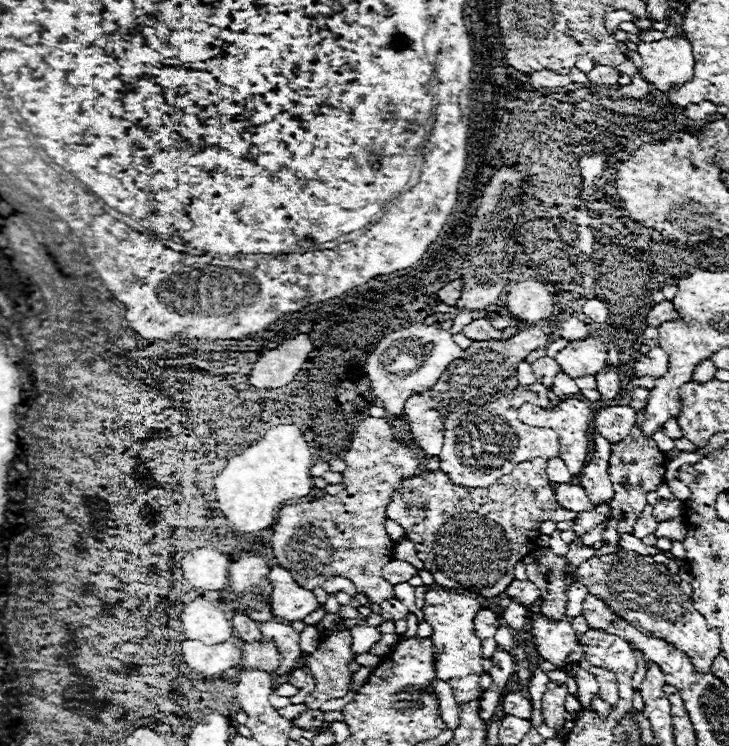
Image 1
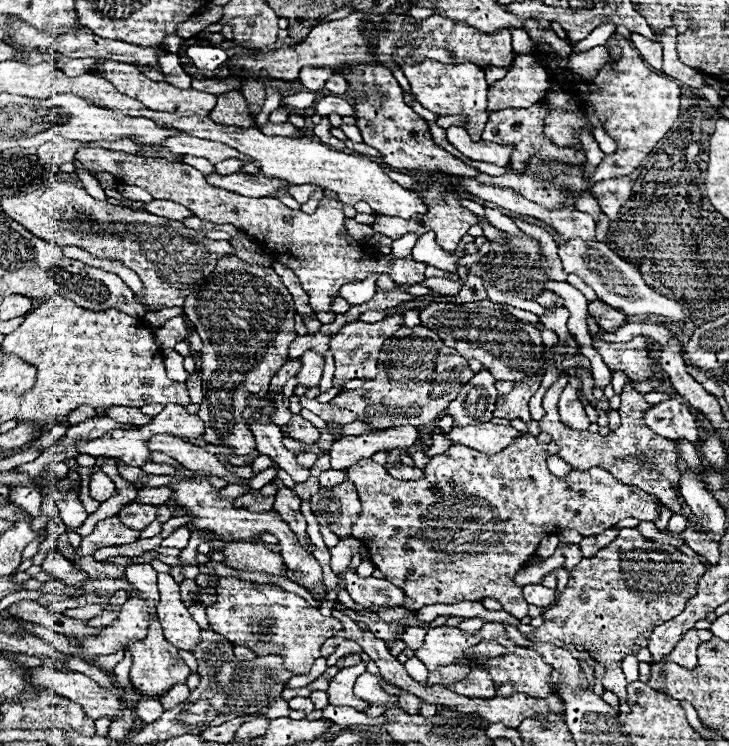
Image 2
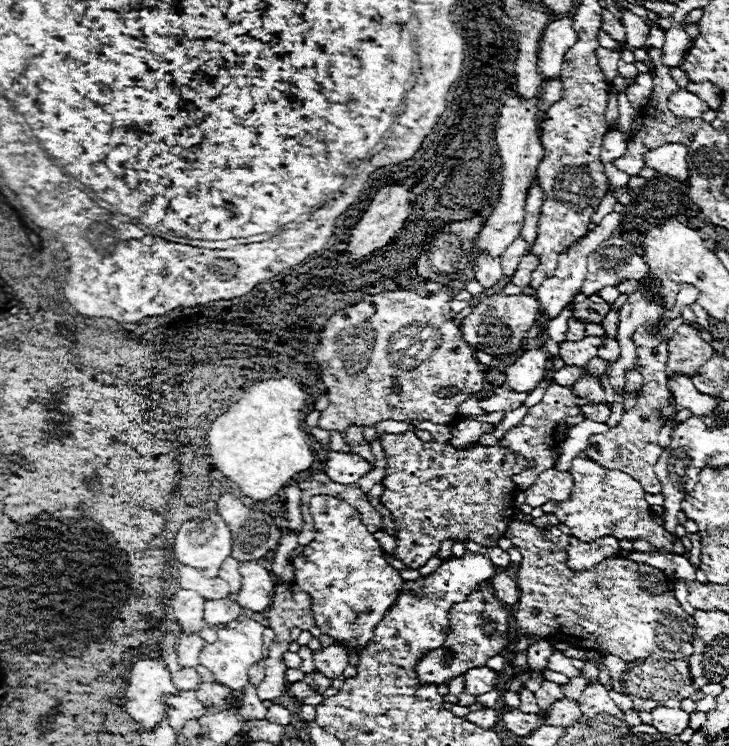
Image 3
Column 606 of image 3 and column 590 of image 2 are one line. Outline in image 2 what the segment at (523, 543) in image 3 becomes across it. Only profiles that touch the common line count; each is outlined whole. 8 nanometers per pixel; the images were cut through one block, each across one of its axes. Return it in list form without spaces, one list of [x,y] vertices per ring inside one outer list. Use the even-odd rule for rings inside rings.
[[[622,528],[620,536],[614,542],[598,550],[596,556],[584,558],[574,566],[564,592],[560,592],[556,602],[552,602],[552,606],[544,610],[544,624],[526,638],[530,642],[550,642],[554,646],[582,644],[604,666],[604,690],[614,692],[620,700],[624,700],[627,681],[620,671],[620,662],[624,660],[624,656],[638,654],[640,648],[646,648],[652,630],[660,626],[660,622],[668,622],[668,618],[676,618],[676,614],[684,610],[688,598],[696,596],[696,586],[704,576],[704,570],[706,566],[700,560],[682,554],[676,546],[652,542],[644,538],[636,528]]]

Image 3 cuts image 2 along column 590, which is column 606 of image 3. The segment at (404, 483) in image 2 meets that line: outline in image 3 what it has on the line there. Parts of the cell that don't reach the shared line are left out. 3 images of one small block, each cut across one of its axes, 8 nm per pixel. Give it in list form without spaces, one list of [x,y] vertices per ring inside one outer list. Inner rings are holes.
[[[574,458],[570,474],[574,478],[574,488],[570,492],[570,498],[560,500],[554,508],[554,514],[562,524],[570,528],[572,536],[578,536],[582,542],[592,542],[596,538],[604,538],[610,534],[620,540],[644,538],[650,544],[654,544],[656,550],[666,550],[672,554],[686,552],[682,540],[680,540],[680,548],[664,548],[670,542],[670,538],[666,530],[660,530],[660,526],[652,520],[652,508],[644,500],[646,492],[642,490],[638,480],[634,480],[632,476],[620,470],[608,470],[584,458]]]

